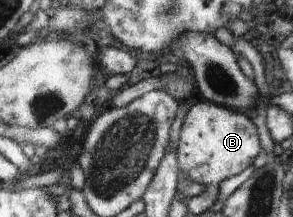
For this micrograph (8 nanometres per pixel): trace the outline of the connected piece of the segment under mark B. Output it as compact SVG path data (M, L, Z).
M206 101L192 105L182 123L175 151L180 171L207 188L217 188L221 181L238 175L252 165L261 147L256 126L250 116Z

